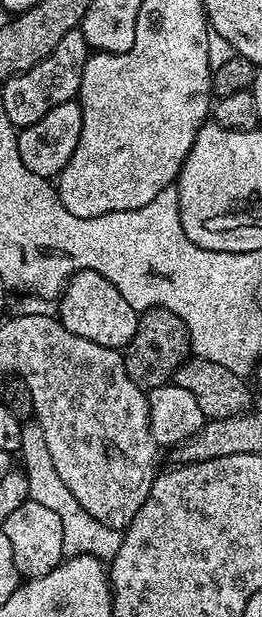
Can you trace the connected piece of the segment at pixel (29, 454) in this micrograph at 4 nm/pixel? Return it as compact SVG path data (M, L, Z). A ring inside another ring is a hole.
M34 418L23 421L20 458L24 460L22 466L28 478L30 500L39 502L40 505L47 507L48 510L55 511L60 516L64 531L63 555L68 558L72 556L94 556L104 562L113 560L116 551L120 548L122 532L119 529L104 526L102 522L92 518L80 506L80 502L76 501L68 486L64 485L59 472L56 470L41 421Z

